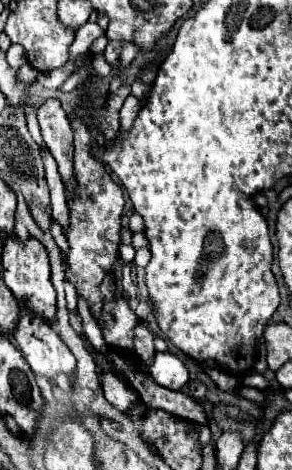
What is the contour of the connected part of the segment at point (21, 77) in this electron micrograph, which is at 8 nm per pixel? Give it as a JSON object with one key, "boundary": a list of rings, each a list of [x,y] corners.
{"boundary":[[[29,64],[23,65],[22,68],[18,70],[18,84],[23,84],[24,86],[31,85],[33,82],[36,81],[38,73],[39,72]]]}

